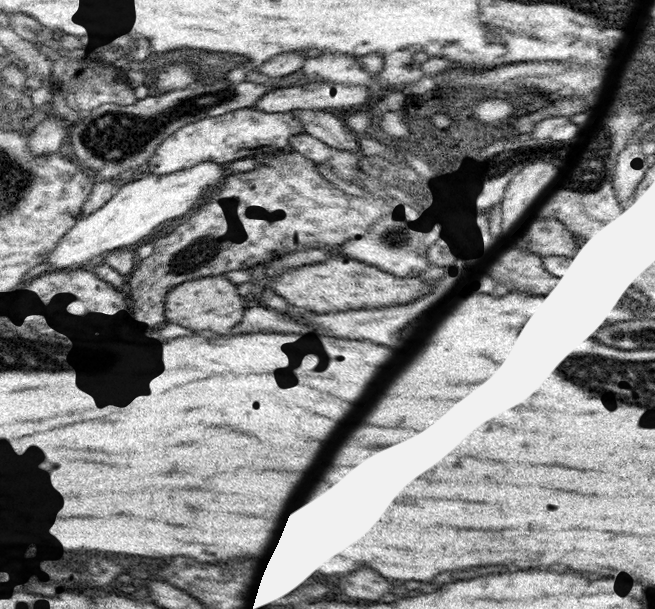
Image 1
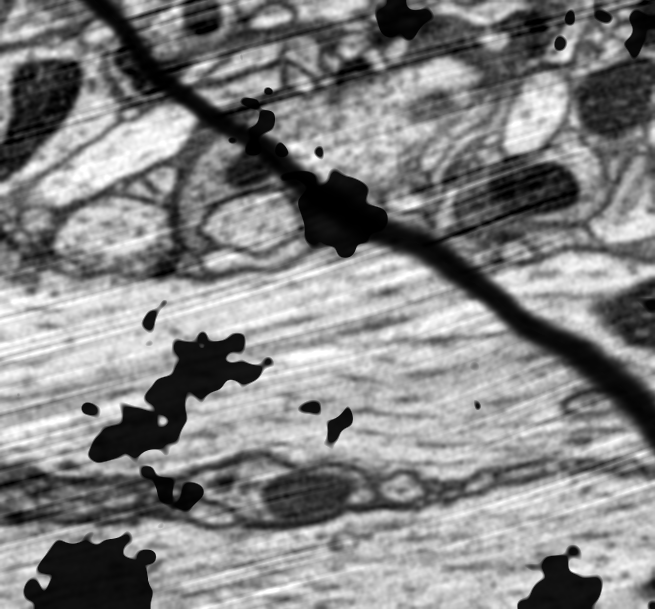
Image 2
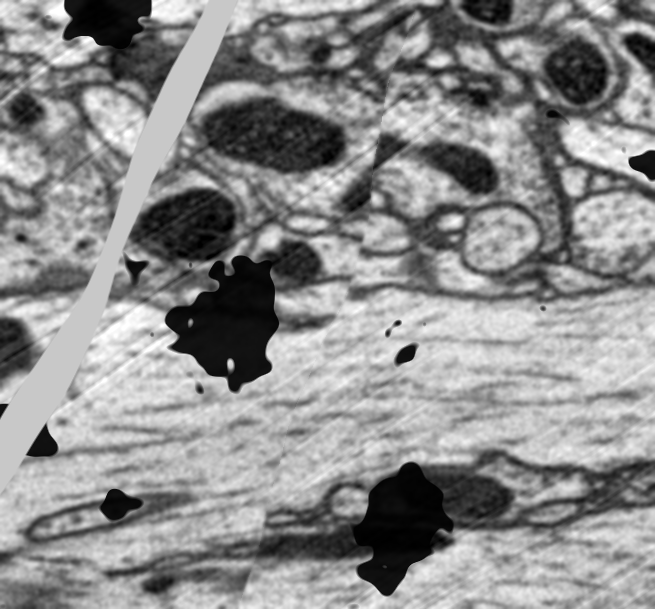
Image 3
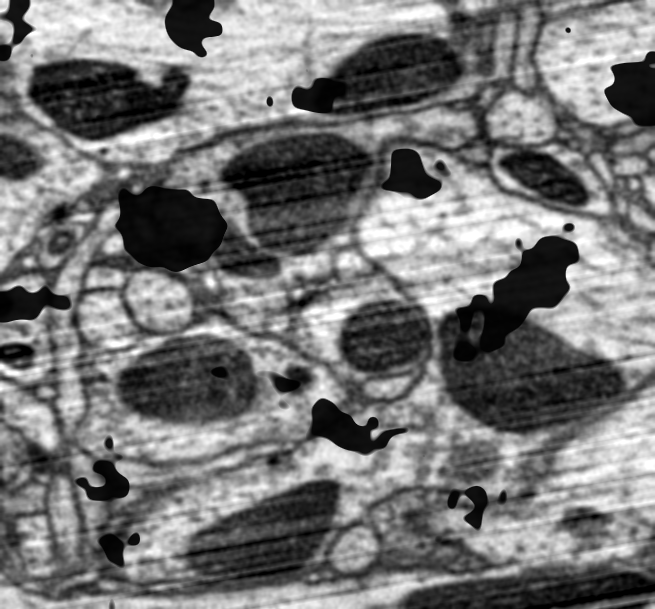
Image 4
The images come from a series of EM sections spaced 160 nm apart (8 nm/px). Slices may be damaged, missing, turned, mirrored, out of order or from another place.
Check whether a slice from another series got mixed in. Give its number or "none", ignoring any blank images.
none

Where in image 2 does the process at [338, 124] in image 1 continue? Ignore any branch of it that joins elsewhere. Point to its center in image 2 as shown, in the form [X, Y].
[305, 52]

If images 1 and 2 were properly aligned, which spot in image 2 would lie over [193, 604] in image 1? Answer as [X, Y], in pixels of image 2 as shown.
[215, 515]

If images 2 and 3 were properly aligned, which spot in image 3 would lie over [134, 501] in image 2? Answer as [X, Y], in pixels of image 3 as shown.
[638, 488]

